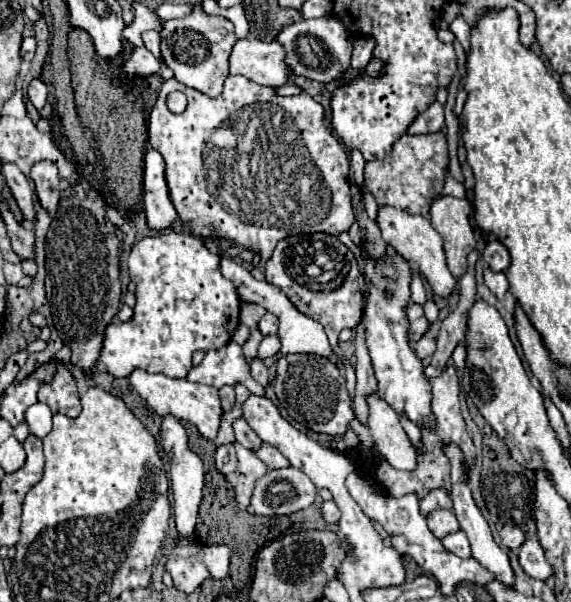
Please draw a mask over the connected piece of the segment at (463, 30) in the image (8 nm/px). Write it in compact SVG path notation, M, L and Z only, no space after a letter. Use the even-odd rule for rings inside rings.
M463 16L455 18L455 20L451 22L451 30L455 32L457 40L463 44L465 52L469 52L469 48L471 48L471 44L469 44L469 32L471 32L471 28L469 28L469 24L465 22L465 18L463 18Z

